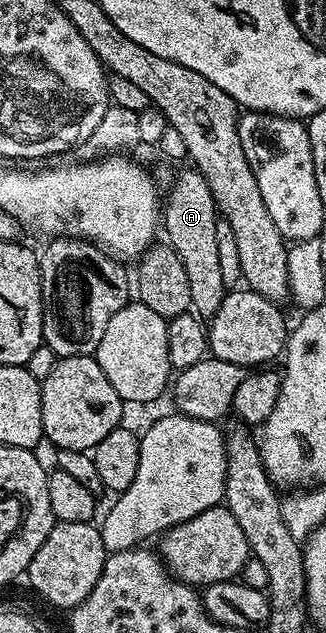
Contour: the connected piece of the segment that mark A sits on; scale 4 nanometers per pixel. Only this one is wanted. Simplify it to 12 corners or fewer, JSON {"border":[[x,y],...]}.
{"border":[[186,167],[163,203],[163,237],[187,271],[191,309],[227,292],[207,179]]}

